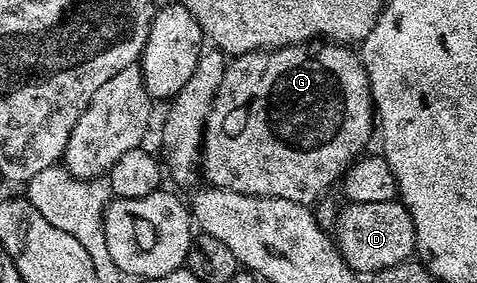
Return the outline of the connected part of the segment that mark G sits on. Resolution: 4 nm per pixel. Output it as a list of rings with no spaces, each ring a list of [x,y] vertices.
[[[312,40],[298,42],[296,46],[276,46],[274,50],[254,50],[248,54],[234,55],[228,61],[225,76],[221,76],[221,88],[217,88],[215,103],[207,117],[207,126],[203,130],[203,152],[201,155],[201,174],[212,186],[220,190],[232,190],[249,196],[269,196],[281,200],[293,200],[302,206],[314,207],[315,201],[340,181],[341,175],[352,162],[356,161],[368,149],[367,141],[373,138],[377,126],[375,107],[371,101],[371,85],[367,79],[367,70],[363,67],[363,59],[355,54],[350,45],[330,40]]]

